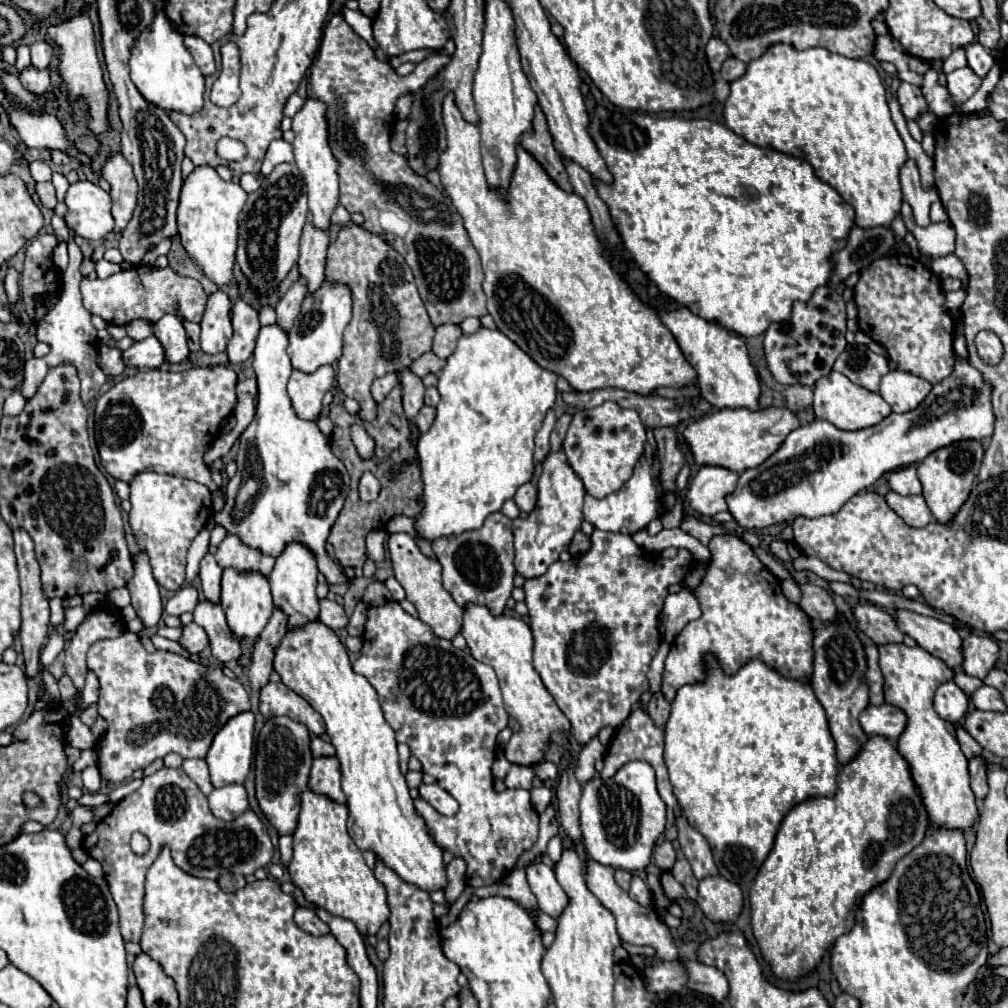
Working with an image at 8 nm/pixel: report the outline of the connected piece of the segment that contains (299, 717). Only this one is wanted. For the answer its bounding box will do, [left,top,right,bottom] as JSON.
[259,682,325,736]

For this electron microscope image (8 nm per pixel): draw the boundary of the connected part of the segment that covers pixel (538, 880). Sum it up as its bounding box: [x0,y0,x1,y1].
[527,864,567,918]

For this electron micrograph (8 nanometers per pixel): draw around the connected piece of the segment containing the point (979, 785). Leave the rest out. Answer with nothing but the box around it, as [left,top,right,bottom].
[969,754,987,798]

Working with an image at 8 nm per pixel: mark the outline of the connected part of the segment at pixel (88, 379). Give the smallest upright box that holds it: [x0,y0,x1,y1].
[21,236,105,404]

